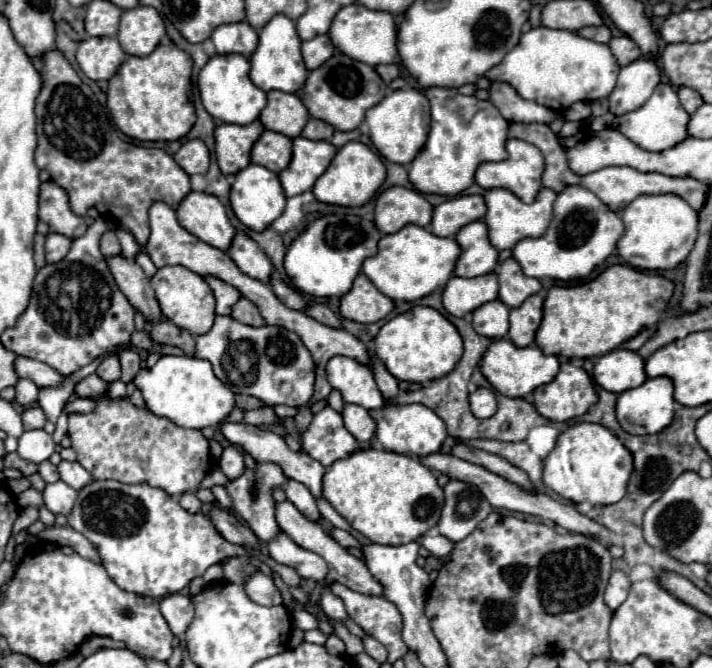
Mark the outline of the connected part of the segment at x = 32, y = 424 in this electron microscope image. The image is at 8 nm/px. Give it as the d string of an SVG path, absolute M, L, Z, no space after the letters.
M33 406L33 408L27 408L23 412L23 426L25 430L35 430L35 428L43 428L43 424L47 422L43 410L39 406Z

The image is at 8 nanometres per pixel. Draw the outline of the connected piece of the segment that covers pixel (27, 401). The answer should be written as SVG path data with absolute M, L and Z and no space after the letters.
M19 380L17 386L15 386L15 390L17 390L15 400L19 404L23 404L23 406L31 406L37 400L37 394L39 394L37 384L35 382L29 382L29 380Z

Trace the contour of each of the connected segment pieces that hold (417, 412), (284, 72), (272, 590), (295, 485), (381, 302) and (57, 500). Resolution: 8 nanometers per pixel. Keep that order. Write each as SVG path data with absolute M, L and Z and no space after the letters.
M385 402L385 406L381 406L381 410L369 410L369 414L377 424L377 430L375 430L377 440L383 444L385 450L391 450L391 452L425 456L425 454L439 452L443 446L443 440L447 438L447 430L445 430L445 424L441 422L441 418L437 418L437 414L433 414L433 410L429 410L427 406L421 406L421 404L399 406L399 404Z
M283 14L273 16L271 22L261 28L259 46L253 52L253 56L249 58L249 62L251 62L251 80L253 80L253 84L259 86L265 92L281 90L281 92L295 94L295 92L301 90L301 86L305 84L305 78L309 74L309 70L305 68L303 56L301 56L301 38L297 36L295 22L289 20Z
M255 572L253 576L249 576L245 580L245 592L249 594L249 598L261 606L277 606L283 604L281 592L275 588L271 576L263 574L263 572Z
M287 480L285 484L285 494L287 498L297 506L297 510L301 514L305 514L309 520L319 520L319 510L317 510L317 502L311 496L311 492L307 490L305 484L297 482L297 480Z
M359 274L353 288L341 298L343 318L361 324L371 324L385 318L393 306L393 300L381 294L365 274Z
M57 480L53 484L45 484L43 490L43 500L45 506L53 512L53 514L69 514L73 504L77 498L77 490L73 490L69 484Z

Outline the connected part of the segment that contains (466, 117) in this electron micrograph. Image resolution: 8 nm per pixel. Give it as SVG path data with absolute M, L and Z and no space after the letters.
M455 88L423 90L431 104L431 130L425 148L409 166L409 180L421 194L457 196L475 182L475 170L483 162L501 162L509 154L505 150L509 122L489 100L463 96Z

